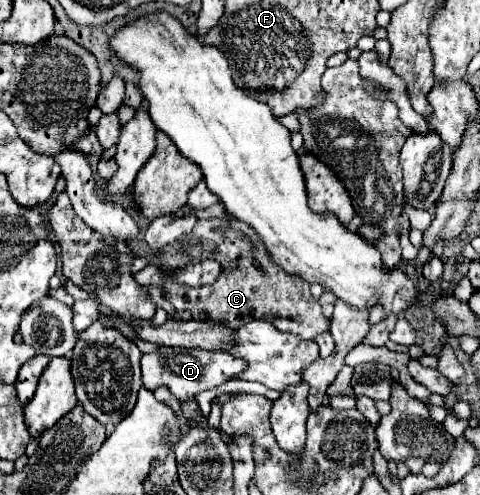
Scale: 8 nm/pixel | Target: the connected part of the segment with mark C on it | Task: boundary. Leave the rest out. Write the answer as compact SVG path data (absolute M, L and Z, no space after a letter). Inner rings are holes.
M234 218L198 220L194 228L194 248L190 248L190 252L168 246L160 250L158 256L158 266L164 274L166 268L172 268L172 264L186 264L186 260L196 260L198 256L216 258L222 264L222 276L214 284L202 288L182 288L180 284L174 284L170 276L166 276L164 288L168 292L168 300L178 312L190 310L192 318L196 320L212 320L218 324L226 322L232 328L246 326L252 320L266 320L278 330L302 336L304 340L314 340L322 332L330 332L330 318L322 314L320 302L310 294L310 284L306 284L306 280L300 276L286 274L282 268L278 268L258 232L250 228L250 224ZM198 244L202 244L202 248L198 248Z

